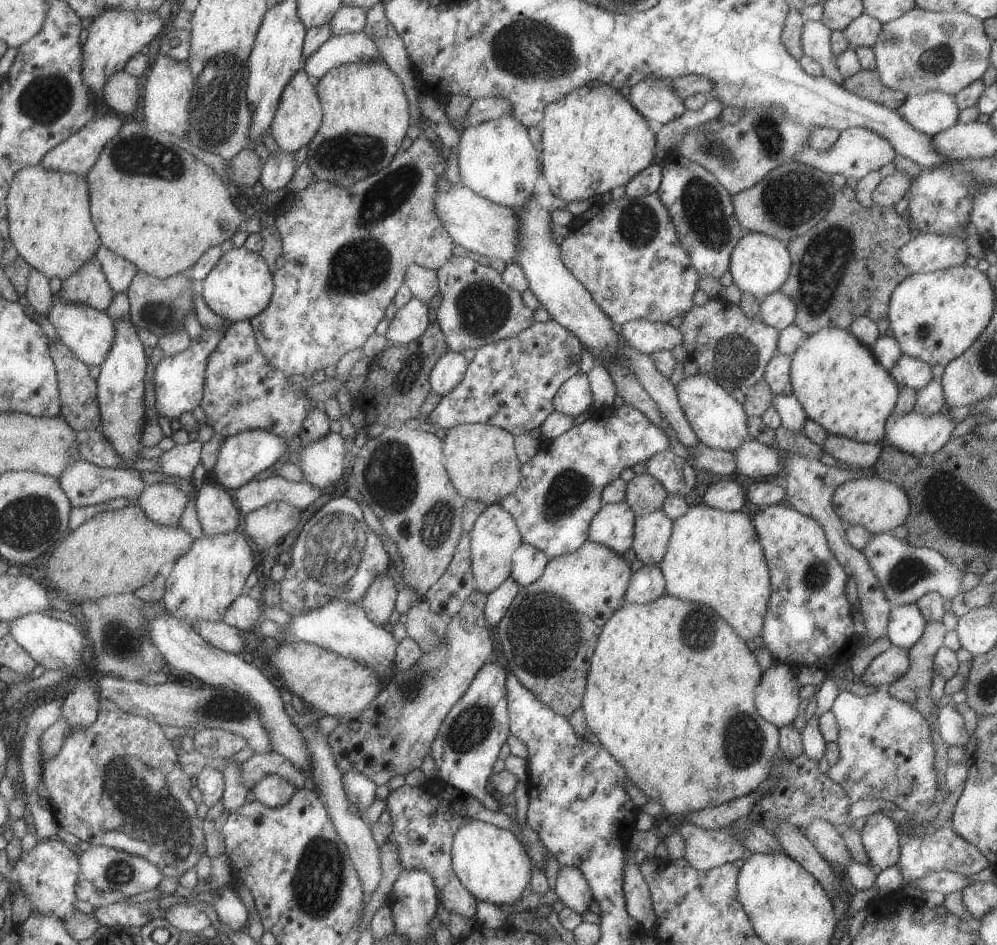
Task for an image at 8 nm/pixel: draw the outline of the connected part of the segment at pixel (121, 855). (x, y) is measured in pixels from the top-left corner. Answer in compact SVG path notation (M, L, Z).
M93 845L80 853L80 863L83 880L96 886L97 890L118 892L125 898L155 889L164 877L154 864L143 857L103 845Z

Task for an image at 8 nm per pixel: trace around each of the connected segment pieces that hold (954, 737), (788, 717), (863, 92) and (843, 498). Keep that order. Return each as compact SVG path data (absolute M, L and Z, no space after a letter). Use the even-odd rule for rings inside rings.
M949 702L937 713L938 733L941 740L949 746L961 746L964 748L969 740L969 735L965 731L963 718L957 712L955 704Z
M776 662L761 673L760 683L755 687L754 703L757 714L778 729L791 725L797 716L800 684L792 668Z
M859 69L853 76L847 77L841 86L859 98L867 99L886 106L894 111L906 97L903 93L891 90L880 80L877 71Z
M875 474L839 484L833 491L832 505L835 514L845 523L862 526L871 535L904 524L909 514L905 491L896 484L881 480Z

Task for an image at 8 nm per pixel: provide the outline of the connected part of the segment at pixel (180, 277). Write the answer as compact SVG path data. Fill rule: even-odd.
M137 271L128 286L126 295L130 304L130 322L138 329L149 330L157 338L184 330L184 320L194 310L194 283L188 273L177 273L160 279Z

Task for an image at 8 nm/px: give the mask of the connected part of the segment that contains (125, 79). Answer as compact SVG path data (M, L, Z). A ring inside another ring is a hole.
M124 70L112 74L105 82L102 94L104 104L117 114L125 114L127 118L134 114L135 104L139 100L140 88L137 88L137 79Z

